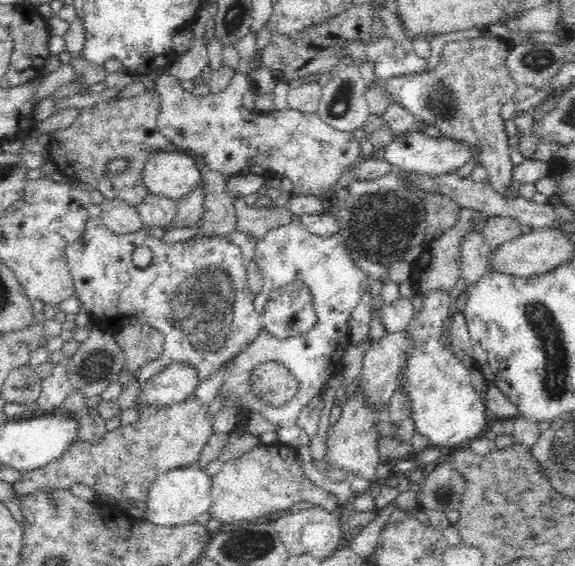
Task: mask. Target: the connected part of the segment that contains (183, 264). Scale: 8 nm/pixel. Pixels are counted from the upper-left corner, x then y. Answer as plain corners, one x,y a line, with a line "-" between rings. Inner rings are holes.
101,216
89,217
84,233
68,244
65,254
69,272
75,282
75,296
81,303
81,309
90,313
92,327
115,334
130,325
149,325
165,338
163,352
157,360
141,365
134,374
135,380
140,382
149,380
163,368
178,363
194,366
198,379
207,380
253,343
262,331
284,340
310,332
319,320
313,307
313,295
301,281
275,289
265,310
261,314
257,312
254,308
255,295
248,286
245,258
242,250
229,237
191,238
172,244
147,234
147,228
118,235
105,226
-
137,246
147,246
152,250
152,259
145,268
135,265
131,259

